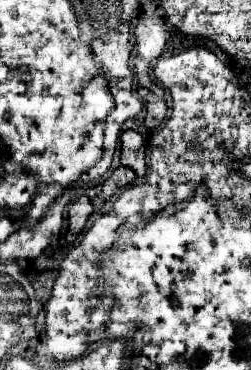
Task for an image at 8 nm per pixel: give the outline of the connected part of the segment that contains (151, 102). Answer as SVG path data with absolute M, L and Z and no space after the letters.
M149 94L145 106L147 106L145 126L147 126L147 128L157 128L157 126L163 122L165 114L167 114L167 104L165 104L165 100L157 98L155 94Z

